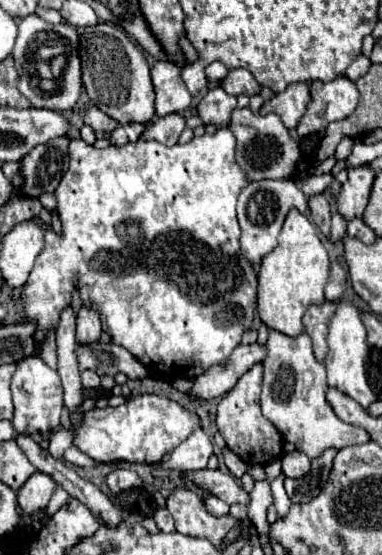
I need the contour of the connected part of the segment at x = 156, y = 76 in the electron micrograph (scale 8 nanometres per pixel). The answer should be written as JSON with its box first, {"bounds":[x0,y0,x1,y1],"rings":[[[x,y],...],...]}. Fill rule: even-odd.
{"bounds":[152,61,190,115],"rings":[[[156,61],[152,67],[152,85],[154,85],[154,109],[156,115],[182,113],[190,105],[190,93],[180,77],[180,69],[170,65],[168,61]]]}

